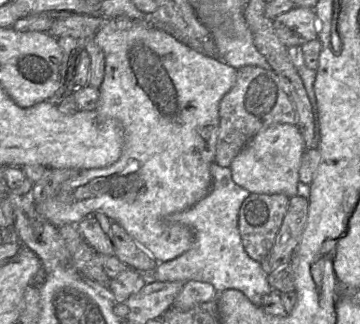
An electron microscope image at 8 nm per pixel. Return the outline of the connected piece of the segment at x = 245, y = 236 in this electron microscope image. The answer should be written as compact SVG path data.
M250 193L242 203L238 227L243 247L251 259L261 262L272 248L289 200L284 194Z

